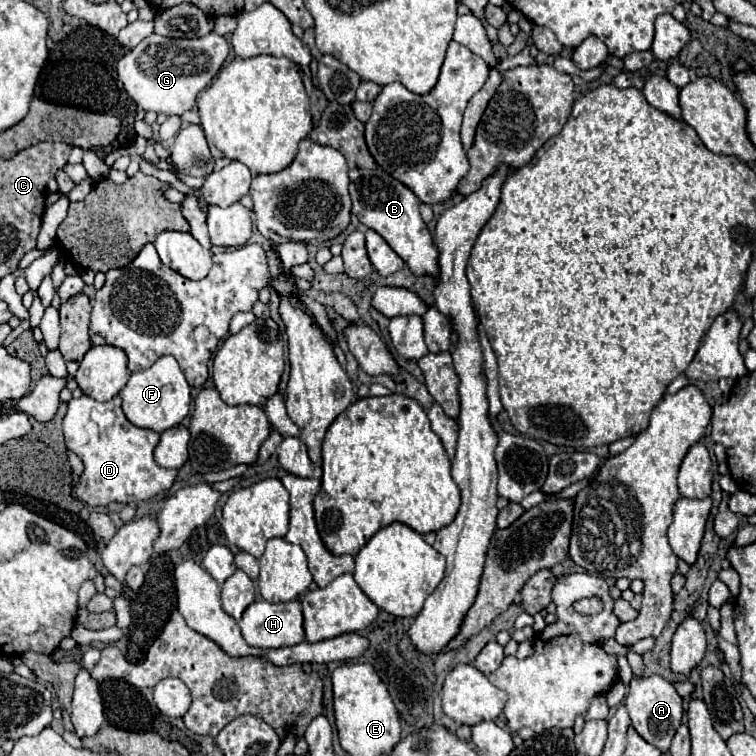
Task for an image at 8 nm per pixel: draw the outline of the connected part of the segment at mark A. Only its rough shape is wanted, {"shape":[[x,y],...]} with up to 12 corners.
{"shape":[[662,676],[632,680],[634,730],[668,752],[682,698]]}

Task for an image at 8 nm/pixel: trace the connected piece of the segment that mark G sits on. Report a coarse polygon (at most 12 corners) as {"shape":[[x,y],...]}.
{"shape":[[150,34],[118,60],[146,112],[184,114],[228,42]]}

